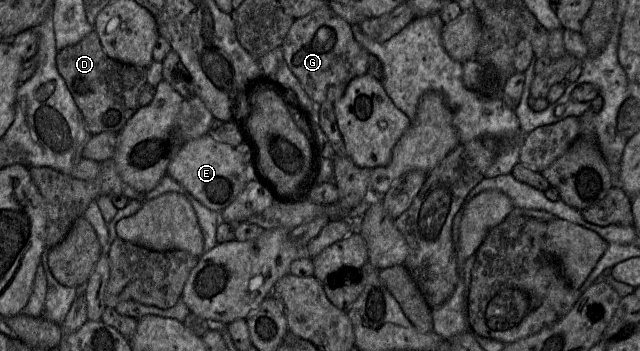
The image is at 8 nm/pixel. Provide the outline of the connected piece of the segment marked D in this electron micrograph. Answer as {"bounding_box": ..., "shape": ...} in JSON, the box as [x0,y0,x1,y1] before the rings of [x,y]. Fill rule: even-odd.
{"bounding_box":[56,30,147,135],"shape":[[[95,30],[78,43],[57,51],[56,65],[92,135],[118,133],[140,107],[138,99],[147,82],[147,68],[110,58]]]}

